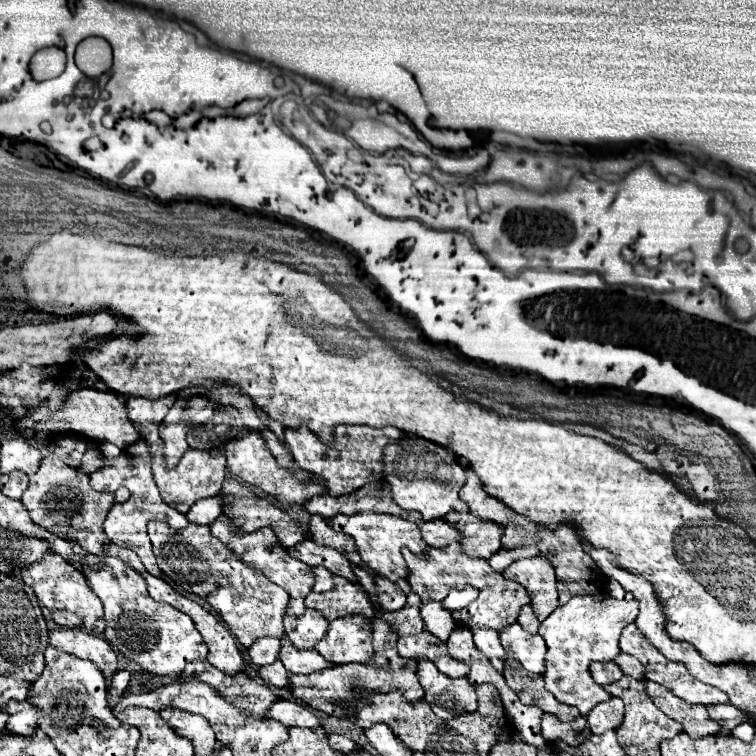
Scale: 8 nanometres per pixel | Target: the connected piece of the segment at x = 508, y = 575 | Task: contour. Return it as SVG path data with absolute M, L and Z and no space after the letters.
M542 556L516 560L504 570L502 576L506 580L514 580L522 584L528 590L530 606L540 622L546 620L556 610L558 590L556 590L554 568Z

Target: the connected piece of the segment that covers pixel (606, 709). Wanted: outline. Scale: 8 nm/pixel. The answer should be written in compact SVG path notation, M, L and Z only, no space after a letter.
M610 698L602 704L596 704L592 712L588 712L588 726L592 734L602 734L606 730L616 730L624 720L624 704L620 698Z

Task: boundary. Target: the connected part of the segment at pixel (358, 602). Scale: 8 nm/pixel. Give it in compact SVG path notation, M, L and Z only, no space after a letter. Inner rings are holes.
M334 576L332 590L322 594L310 592L306 596L306 608L314 608L322 612L326 620L334 620L350 614L362 614L364 618L368 618L368 622L372 622L376 616L376 608L370 604L370 598L364 592L364 588L340 576Z

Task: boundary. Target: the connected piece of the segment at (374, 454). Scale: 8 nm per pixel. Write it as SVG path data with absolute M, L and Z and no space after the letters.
M338 426L336 436L334 436L334 446L326 446L318 438L314 438L314 434L310 434L308 428L300 428L300 430L288 428L284 434L288 446L292 448L292 456L296 464L302 470L308 470L324 478L328 494L334 498L344 496L348 492L356 492L366 482L380 480L382 478L382 464L380 464L382 450L388 442L400 440L400 436L402 432L392 426L380 428L380 430L370 428L370 426Z

